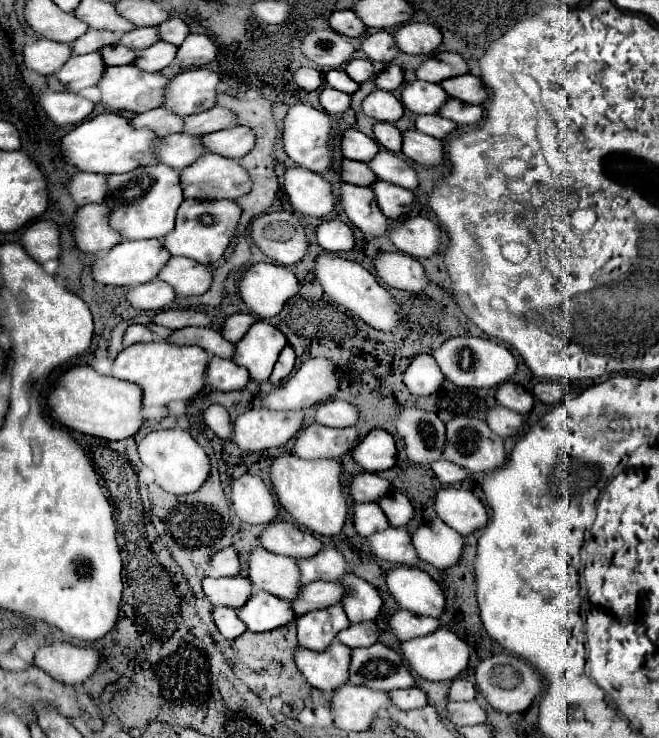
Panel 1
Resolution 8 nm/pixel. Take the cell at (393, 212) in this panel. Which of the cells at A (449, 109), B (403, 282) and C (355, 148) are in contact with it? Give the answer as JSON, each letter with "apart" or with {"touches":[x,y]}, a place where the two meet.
{"A":"apart","B":"apart","C":"apart"}

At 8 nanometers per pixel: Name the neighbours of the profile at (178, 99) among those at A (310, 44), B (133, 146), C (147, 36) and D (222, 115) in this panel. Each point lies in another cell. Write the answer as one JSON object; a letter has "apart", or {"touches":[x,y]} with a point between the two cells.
{"A":"apart","B":"apart","C":"apart","D":{"touches":[199,112]}}

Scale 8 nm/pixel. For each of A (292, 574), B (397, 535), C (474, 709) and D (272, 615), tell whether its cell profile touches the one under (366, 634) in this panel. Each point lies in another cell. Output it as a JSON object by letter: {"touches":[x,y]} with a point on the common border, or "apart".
{"A":"apart","B":"apart","C":"apart","D":"apart"}

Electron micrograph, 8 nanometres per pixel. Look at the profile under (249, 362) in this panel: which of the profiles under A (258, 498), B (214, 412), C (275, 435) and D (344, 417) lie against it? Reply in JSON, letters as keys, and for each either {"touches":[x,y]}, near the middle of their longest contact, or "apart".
{"A":"apart","B":"apart","C":"apart","D":"apart"}

